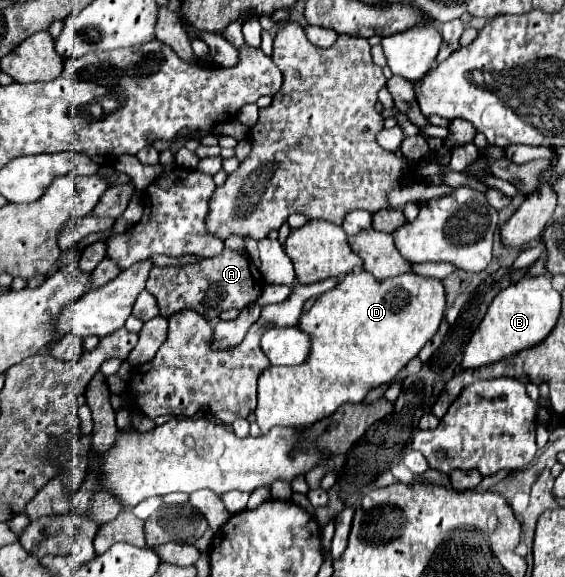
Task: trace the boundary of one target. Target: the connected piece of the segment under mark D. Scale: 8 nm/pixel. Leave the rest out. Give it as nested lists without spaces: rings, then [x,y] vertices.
[[[366,271],[344,275],[342,281],[334,289],[320,295],[312,309],[298,321],[298,329],[306,331],[312,339],[306,363],[294,367],[266,367],[258,377],[258,405],[254,415],[260,431],[268,433],[276,425],[302,429],[330,417],[342,403],[360,403],[370,389],[392,381],[398,371],[418,355],[418,351],[438,331],[444,309],[446,293],[438,279],[428,279],[414,273],[384,281],[374,279],[374,275]]]

